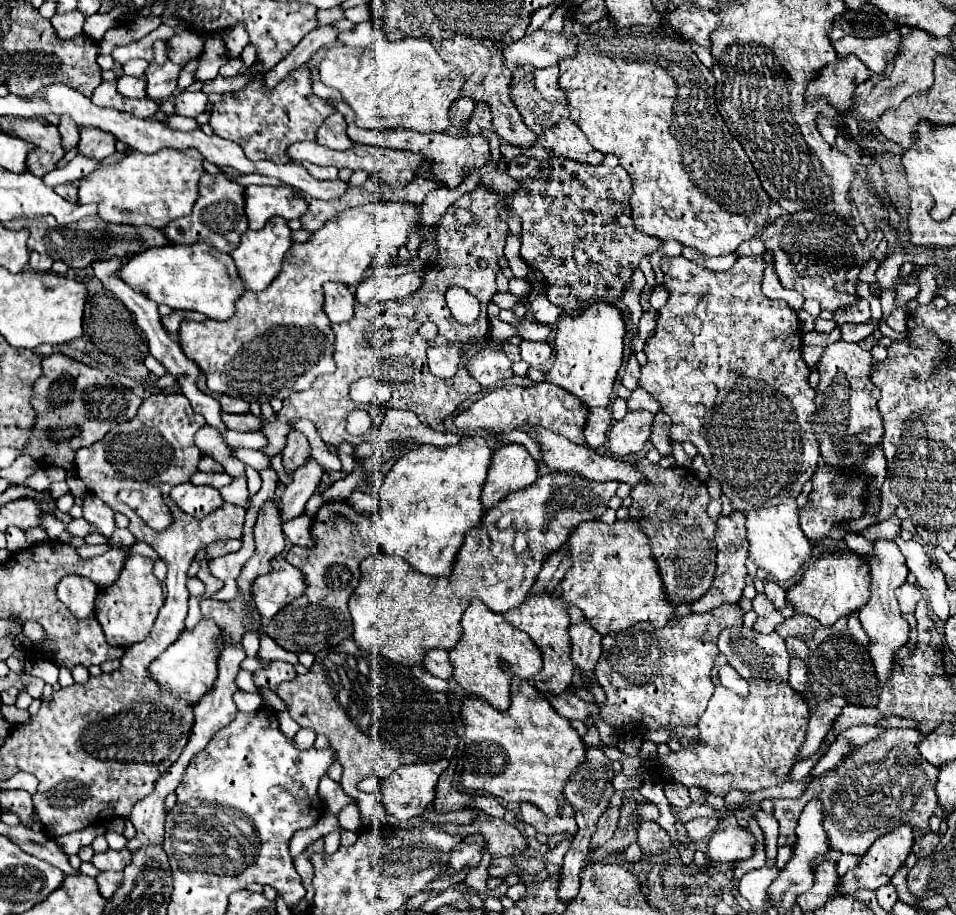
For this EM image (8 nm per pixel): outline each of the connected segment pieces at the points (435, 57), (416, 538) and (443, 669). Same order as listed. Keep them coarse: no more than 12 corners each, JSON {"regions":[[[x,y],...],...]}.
{"regions":[[[424,38],[332,46],[368,130],[444,132],[464,76]],[[482,436],[416,446],[380,484],[370,540],[450,576],[484,514]],[[446,650],[426,652],[422,664],[430,674],[452,676]]]}

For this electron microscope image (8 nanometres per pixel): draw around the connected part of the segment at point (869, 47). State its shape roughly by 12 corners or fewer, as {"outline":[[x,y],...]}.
{"outline":[[898,30],[878,38],[844,36],[832,42],[838,58],[856,54],[882,72],[900,46]]}

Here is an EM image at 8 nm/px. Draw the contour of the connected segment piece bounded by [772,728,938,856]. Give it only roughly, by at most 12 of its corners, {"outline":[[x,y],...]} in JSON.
{"outline":[[890,728],[800,798],[774,798],[794,848],[810,798],[830,848],[866,854],[900,824],[916,840],[938,806],[938,768],[916,728]]}

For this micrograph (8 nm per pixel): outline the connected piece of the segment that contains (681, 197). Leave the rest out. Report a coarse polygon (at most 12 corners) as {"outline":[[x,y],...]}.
{"outline":[[670,26],[578,34],[560,88],[636,230],[704,256],[770,196]]}

